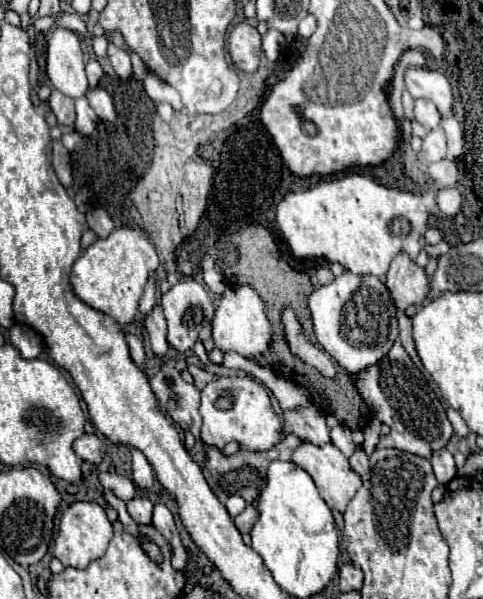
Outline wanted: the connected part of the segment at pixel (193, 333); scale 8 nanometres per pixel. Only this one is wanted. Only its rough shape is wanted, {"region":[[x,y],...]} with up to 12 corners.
{"region":[[196,280],[160,296],[168,342],[186,352],[214,318],[212,294]]}

